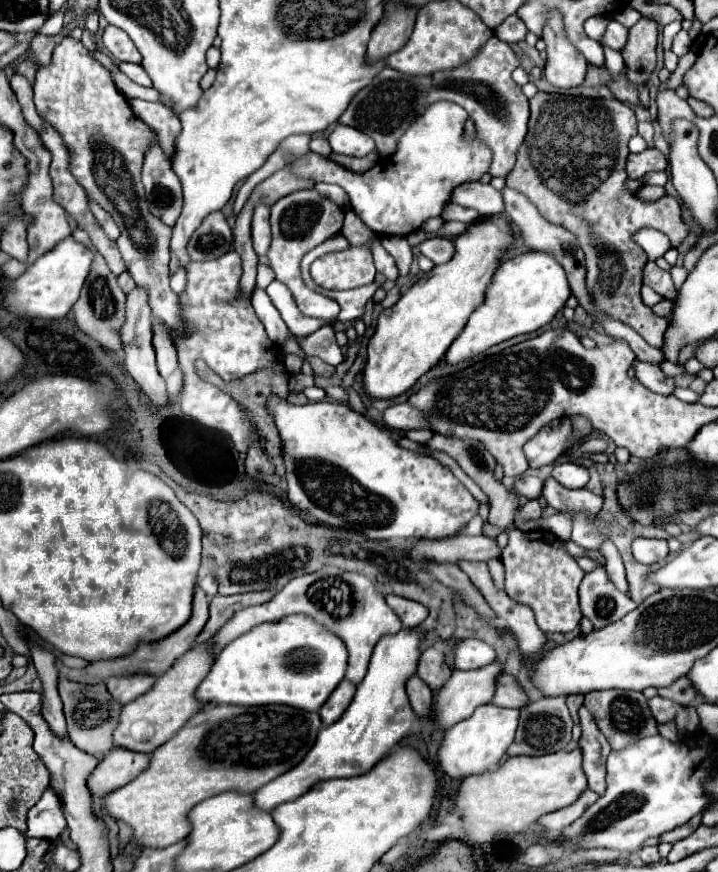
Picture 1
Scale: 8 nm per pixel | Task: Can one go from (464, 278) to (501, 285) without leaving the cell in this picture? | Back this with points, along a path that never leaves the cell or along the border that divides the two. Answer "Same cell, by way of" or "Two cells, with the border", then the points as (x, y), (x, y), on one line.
Two cells, with the border (445, 356), (452, 342), (456, 340), (460, 332), (466, 327), (470, 314), (484, 303), (486, 290), (492, 285), (494, 274), (501, 264)

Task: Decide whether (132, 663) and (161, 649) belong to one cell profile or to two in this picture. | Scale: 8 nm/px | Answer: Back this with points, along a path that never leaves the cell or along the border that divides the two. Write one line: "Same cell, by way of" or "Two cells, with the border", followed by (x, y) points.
Same cell, by way of (147, 655)

